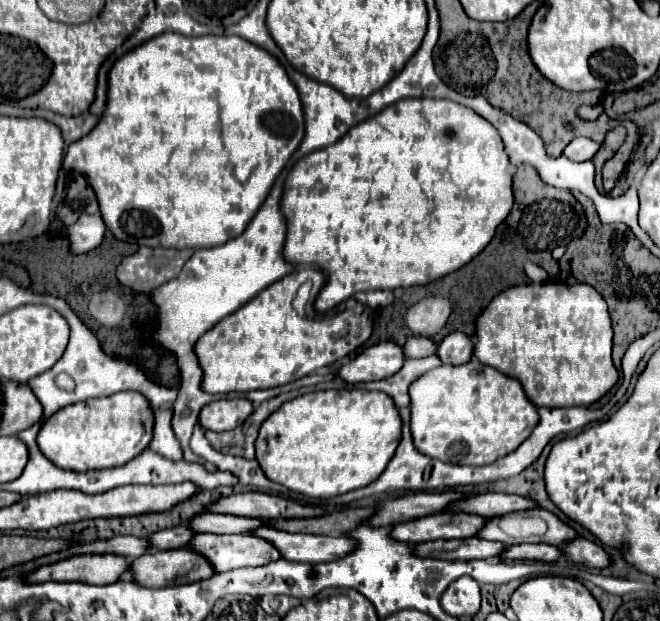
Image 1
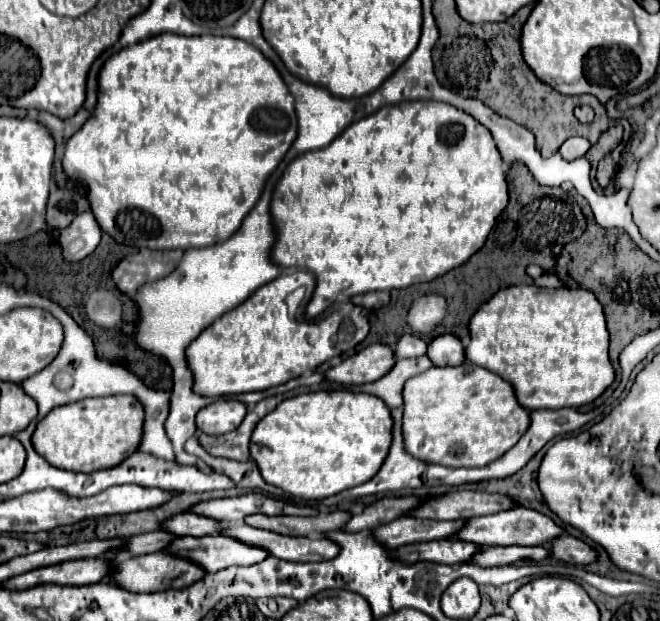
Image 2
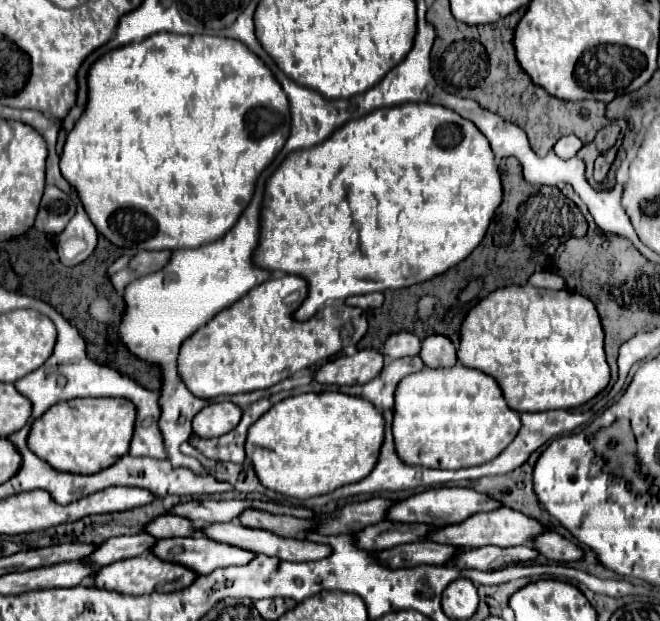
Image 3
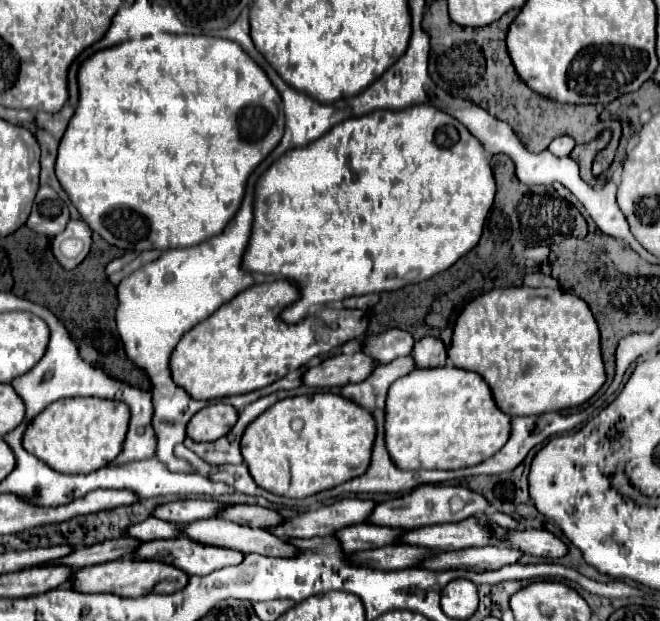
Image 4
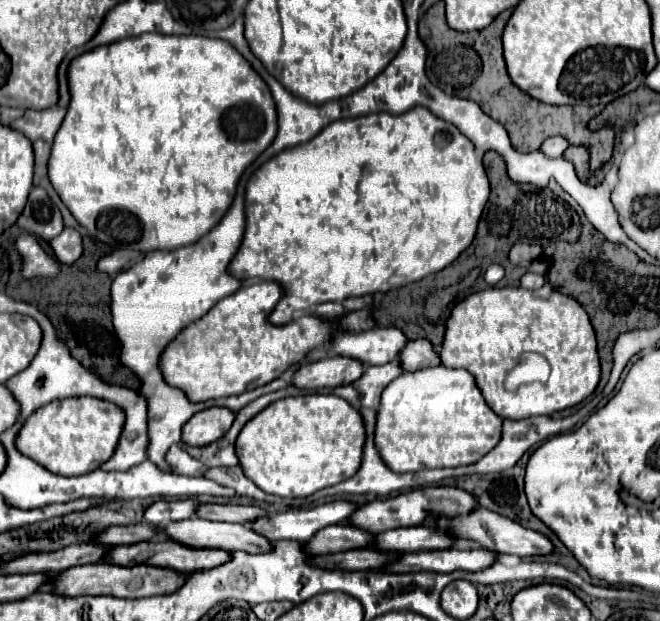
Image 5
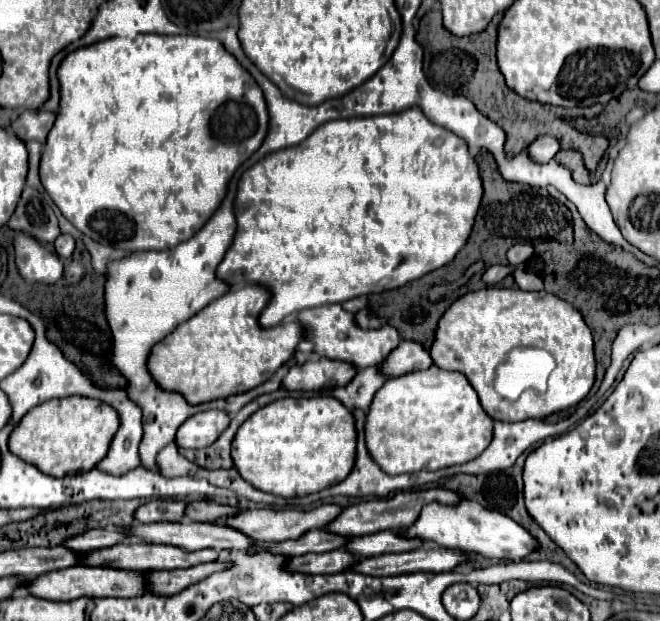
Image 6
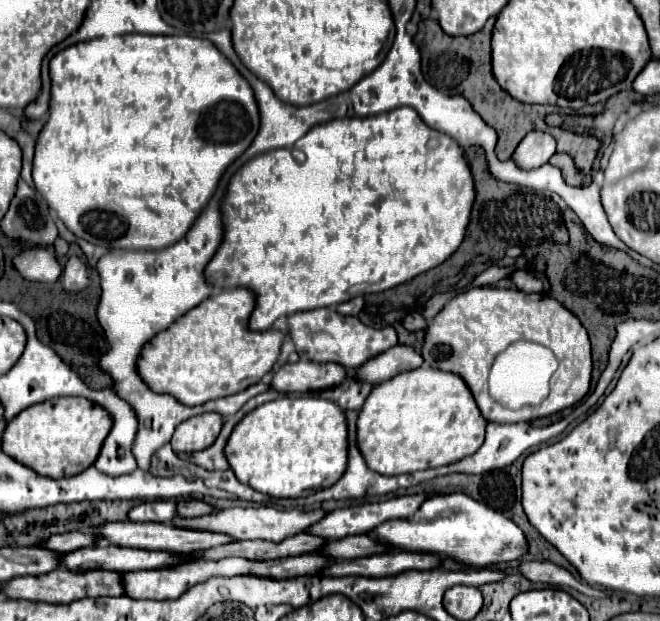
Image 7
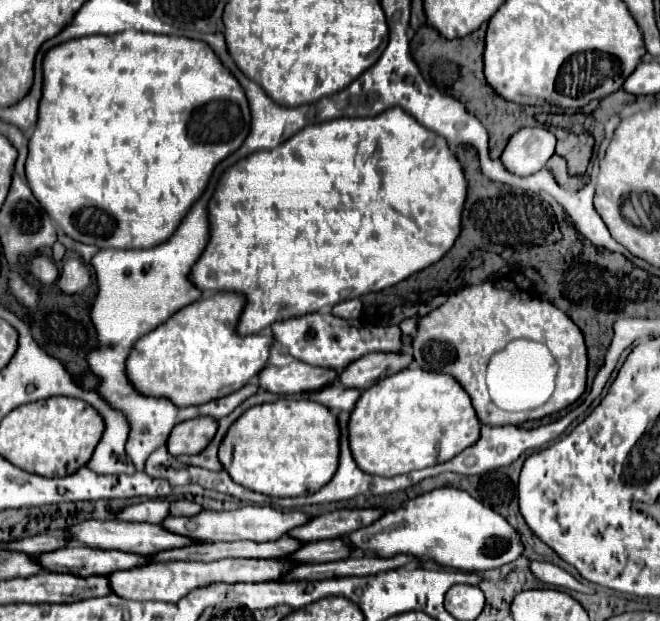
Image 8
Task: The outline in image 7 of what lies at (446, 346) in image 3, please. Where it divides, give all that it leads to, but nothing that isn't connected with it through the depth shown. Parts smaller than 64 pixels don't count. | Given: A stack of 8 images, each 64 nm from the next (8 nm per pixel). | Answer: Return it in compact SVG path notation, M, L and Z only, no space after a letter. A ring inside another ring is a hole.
M398 344L396 348L390 348L388 352L376 356L376 360L372 360L372 364L364 364L364 368L360 368L358 376L364 382L380 384L402 372L420 368L422 364L424 364L424 358L418 350L414 350L408 344Z

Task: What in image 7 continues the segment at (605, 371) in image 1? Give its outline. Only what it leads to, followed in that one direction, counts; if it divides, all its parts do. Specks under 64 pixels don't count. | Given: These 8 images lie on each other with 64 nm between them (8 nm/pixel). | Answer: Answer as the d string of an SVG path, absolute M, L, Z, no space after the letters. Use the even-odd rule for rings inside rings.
M484 286L484 288L470 288L454 296L438 312L432 324L428 324L422 356L424 356L424 366L460 374L468 384L468 388L472 390L482 416L488 422L498 422L498 424L528 422L570 408L588 394L592 380L590 338L578 316L550 296L526 294L522 290L500 290ZM516 340L532 340L536 344L544 344L554 352L554 356L560 362L552 380L548 380L548 392L544 392L548 396L544 396L544 404L516 408L500 400L498 380L502 380L502 364L518 364L520 348L526 346Z

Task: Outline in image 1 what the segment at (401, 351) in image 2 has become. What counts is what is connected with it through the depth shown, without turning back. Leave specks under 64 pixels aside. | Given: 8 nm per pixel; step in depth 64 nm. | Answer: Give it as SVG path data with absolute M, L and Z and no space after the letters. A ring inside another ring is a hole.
M414 336L414 338L410 338L408 342L406 342L406 346L404 346L404 352L406 352L406 356L410 356L410 358L424 358L424 356L432 356L432 354L436 354L436 344L434 344L434 340L430 340L430 338L426 338L426 336Z

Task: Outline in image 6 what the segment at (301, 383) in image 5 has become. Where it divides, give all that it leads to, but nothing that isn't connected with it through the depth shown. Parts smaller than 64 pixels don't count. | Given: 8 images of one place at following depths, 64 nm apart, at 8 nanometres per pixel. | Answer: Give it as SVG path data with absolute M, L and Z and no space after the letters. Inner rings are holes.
M318 358L310 360L302 366L292 366L282 386L288 390L322 390L322 388L336 388L346 386L356 376L356 368L342 360Z

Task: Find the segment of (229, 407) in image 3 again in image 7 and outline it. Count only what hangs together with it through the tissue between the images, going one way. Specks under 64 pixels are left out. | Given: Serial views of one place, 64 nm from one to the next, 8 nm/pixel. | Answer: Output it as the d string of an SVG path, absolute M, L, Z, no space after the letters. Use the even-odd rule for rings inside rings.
M216 412L198 414L198 416L184 420L184 424L180 424L180 428L176 428L170 444L178 454L204 450L204 448L208 448L208 444L212 444L212 440L216 440L220 430L222 430L220 414L216 414Z

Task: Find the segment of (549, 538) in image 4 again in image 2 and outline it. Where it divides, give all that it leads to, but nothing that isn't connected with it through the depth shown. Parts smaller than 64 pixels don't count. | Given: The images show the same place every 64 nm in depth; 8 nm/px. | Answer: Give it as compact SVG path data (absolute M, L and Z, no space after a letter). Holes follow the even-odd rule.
M560 536L556 540L552 540L552 556L554 558L560 558L568 564L580 564L580 566L586 566L586 564L592 564L598 560L598 552L588 546L584 540L578 540L574 536Z

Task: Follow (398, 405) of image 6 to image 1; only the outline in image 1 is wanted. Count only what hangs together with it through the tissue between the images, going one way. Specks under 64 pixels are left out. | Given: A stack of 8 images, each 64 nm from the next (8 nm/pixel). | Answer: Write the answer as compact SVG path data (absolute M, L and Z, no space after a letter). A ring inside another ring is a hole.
M472 358L462 366L438 366L410 386L414 446L448 464L486 466L514 452L540 422L538 408L528 400L522 384L500 370Z

